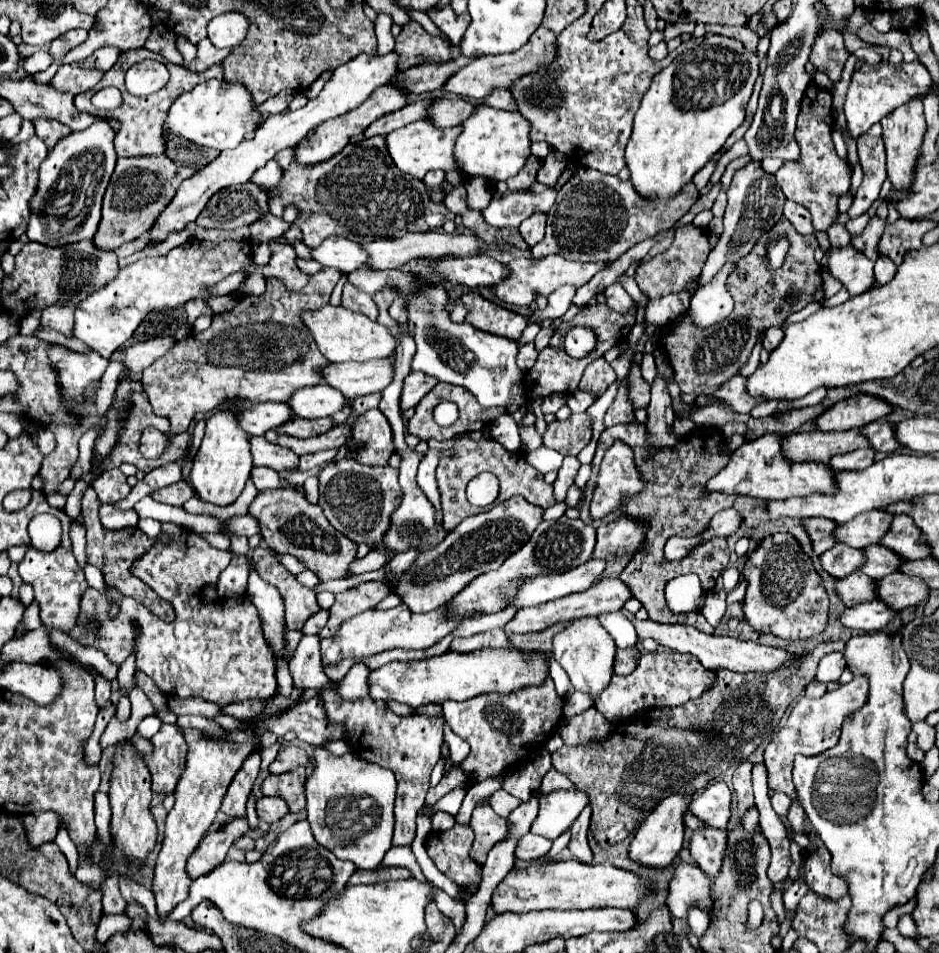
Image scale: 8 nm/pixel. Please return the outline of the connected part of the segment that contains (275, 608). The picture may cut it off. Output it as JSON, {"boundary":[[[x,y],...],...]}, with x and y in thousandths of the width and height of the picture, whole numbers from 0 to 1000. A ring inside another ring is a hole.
{"boundary":[[[267,597],[267,603],[265,603],[263,624],[278,645],[280,662],[282,662],[284,673],[293,681],[299,683],[301,681],[301,660],[304,660],[304,652],[301,652],[304,643],[301,643],[299,624],[293,620],[293,616],[278,610],[278,605],[274,605],[274,599],[269,599],[269,597]]]}

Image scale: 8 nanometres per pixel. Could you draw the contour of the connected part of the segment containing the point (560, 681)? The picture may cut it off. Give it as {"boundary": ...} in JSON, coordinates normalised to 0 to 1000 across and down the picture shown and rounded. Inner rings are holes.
{"boundary":[[[579,683],[580,694],[583,694],[583,700],[585,700],[585,710],[591,715],[591,721],[593,721],[593,727],[597,727],[597,731],[604,731],[610,723],[608,723],[608,715],[604,710],[604,706],[589,694],[589,687],[587,683]]]}

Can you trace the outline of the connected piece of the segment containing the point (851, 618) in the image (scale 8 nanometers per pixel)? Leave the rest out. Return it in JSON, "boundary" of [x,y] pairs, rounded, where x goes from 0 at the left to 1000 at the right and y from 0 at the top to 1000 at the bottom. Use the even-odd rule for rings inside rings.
{"boundary":[[[923,631],[917,635],[902,637],[896,643],[896,654],[904,660],[915,660],[915,662],[938,662],[945,658],[949,650],[953,650],[953,641],[949,641],[945,635],[938,631]]]}

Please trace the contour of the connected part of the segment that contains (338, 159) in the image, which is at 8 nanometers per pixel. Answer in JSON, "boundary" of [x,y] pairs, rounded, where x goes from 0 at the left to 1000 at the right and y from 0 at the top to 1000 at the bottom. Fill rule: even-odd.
{"boundary":[[[410,144],[372,150],[355,167],[340,173],[323,175],[310,171],[301,177],[299,192],[286,198],[286,221],[299,228],[301,217],[308,213],[321,219],[316,236],[323,242],[323,255],[327,259],[338,259],[353,247],[393,255],[406,249],[427,249],[427,244],[461,242],[478,226],[474,217],[457,209],[450,190],[429,184],[419,173],[410,156]]]}

